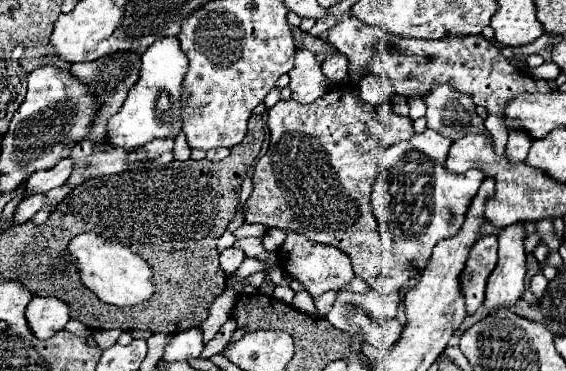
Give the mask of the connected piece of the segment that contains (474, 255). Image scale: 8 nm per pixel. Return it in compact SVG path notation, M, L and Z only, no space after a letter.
M482 236L470 248L470 254L464 262L464 270L460 274L460 288L466 302L466 314L474 314L484 302L486 280L492 274L498 260L498 238Z

